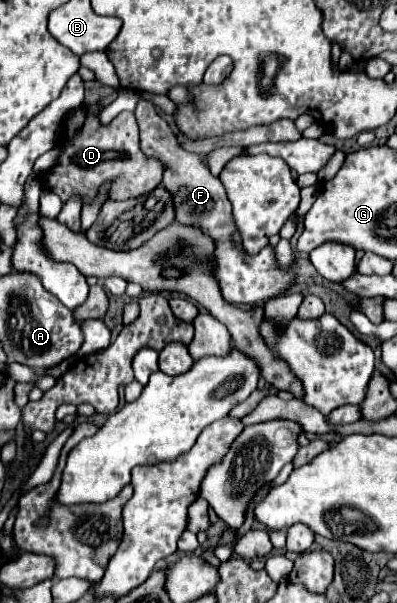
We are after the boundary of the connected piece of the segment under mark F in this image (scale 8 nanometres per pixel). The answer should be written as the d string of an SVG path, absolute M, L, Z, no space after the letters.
M139 101L135 107L135 117L137 117L137 125L139 125L141 151L147 157L157 157L163 163L167 163L163 183L165 183L165 187L169 187L169 193L173 195L173 201L177 203L177 221L185 223L185 225L199 225L207 235L213 235L213 239L227 241L231 237L231 233L235 231L235 223L233 223L231 203L227 199L223 183L211 175L209 167L201 161L199 155L187 153L177 145L173 131L157 115L153 103Z

